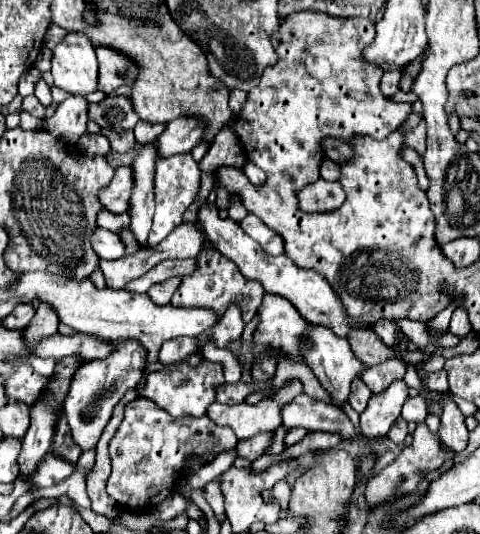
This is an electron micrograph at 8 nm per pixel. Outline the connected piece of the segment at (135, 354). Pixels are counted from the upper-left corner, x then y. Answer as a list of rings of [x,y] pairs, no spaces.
[[[127,340],[115,342],[115,346],[119,346],[119,350],[115,350],[115,354],[109,354],[107,358],[101,358],[101,360],[85,362],[75,372],[75,376],[71,380],[71,390],[65,398],[63,414],[71,428],[73,442],[79,444],[83,450],[93,448],[99,442],[107,422],[111,420],[113,408],[119,404],[119,400],[129,390],[137,390],[137,384],[145,376],[147,348],[139,346],[139,342],[127,342]]]

